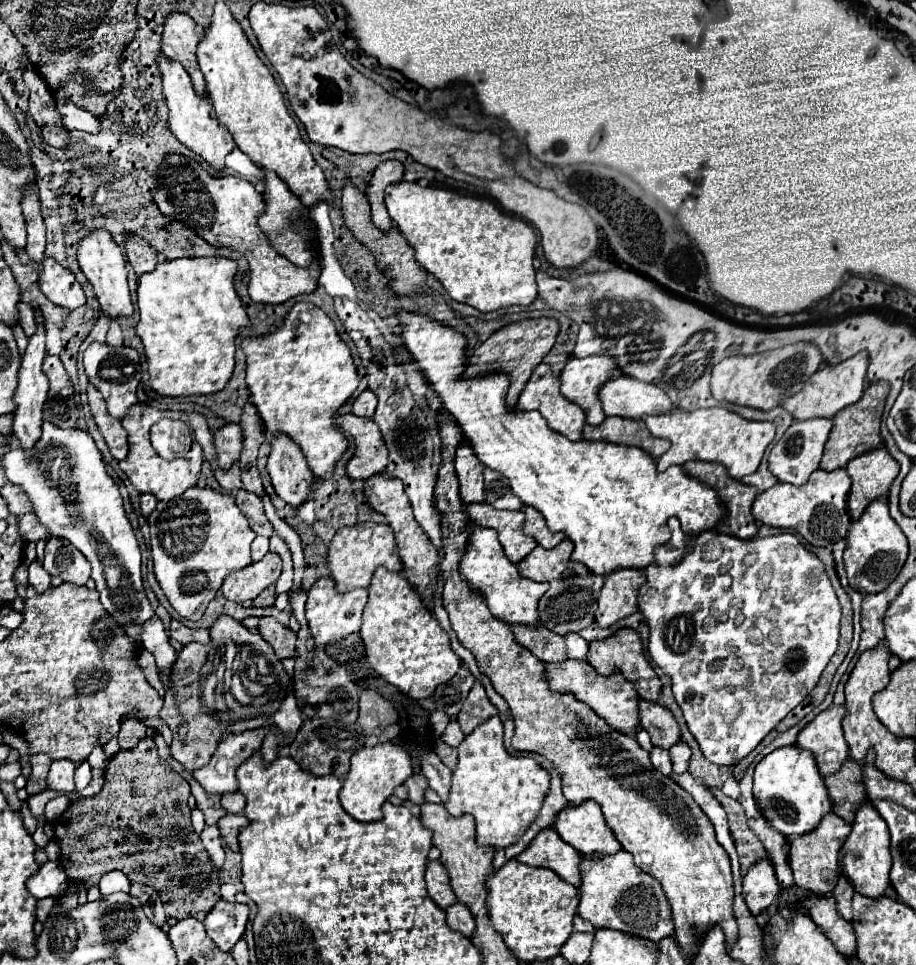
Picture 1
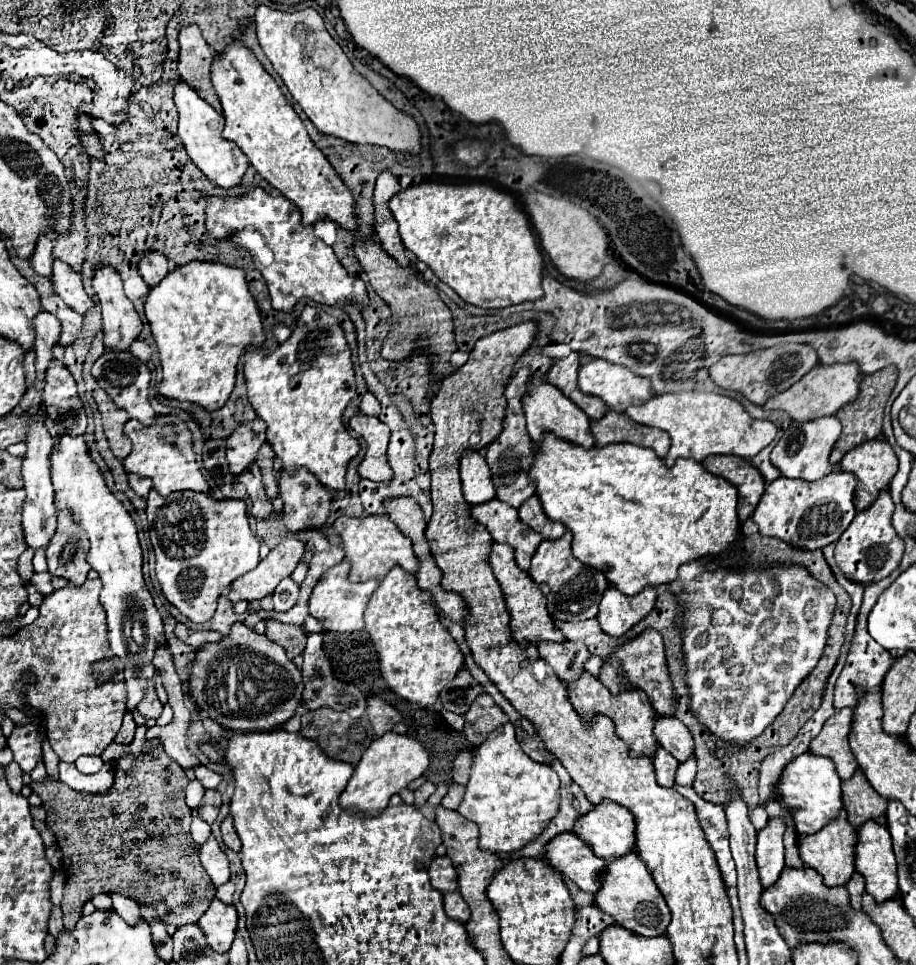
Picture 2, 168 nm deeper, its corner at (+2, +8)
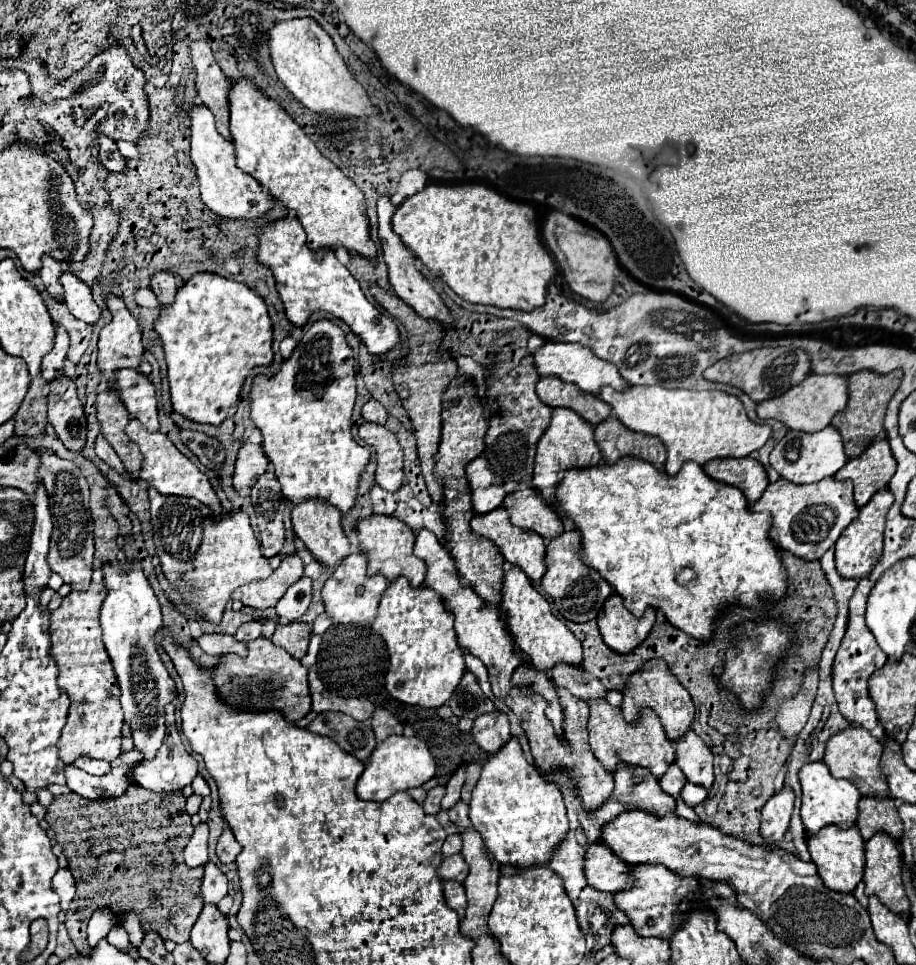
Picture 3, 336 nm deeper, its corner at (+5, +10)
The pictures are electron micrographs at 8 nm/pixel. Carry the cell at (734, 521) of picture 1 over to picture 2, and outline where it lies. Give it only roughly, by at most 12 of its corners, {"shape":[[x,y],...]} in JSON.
{"shape":[[709,455],[703,467],[739,489],[739,519],[751,517],[765,481],[741,457]]}

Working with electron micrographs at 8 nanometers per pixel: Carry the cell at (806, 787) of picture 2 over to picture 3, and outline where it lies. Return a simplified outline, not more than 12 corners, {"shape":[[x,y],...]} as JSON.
{"shape":[[824,763],[804,765],[802,823],[852,827],[858,789]]}

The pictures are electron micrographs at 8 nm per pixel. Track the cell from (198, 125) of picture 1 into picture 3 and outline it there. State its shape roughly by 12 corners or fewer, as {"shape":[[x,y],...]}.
{"shape":[[200,105],[190,111],[192,161],[204,205],[256,221],[270,193],[236,165],[232,143]]}

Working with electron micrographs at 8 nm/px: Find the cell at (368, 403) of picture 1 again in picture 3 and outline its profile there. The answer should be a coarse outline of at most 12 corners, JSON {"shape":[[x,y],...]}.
{"shape":[[376,399],[362,407],[364,421],[384,425],[388,413]]}

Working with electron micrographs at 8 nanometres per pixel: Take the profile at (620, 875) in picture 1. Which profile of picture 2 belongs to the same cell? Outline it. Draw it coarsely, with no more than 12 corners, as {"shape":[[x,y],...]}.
{"shape":[[635,851],[601,875],[595,907],[657,937],[671,911]]}

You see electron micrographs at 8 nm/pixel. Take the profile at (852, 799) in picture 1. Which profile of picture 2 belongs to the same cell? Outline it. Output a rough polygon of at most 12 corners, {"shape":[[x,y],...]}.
{"shape":[[863,771],[841,781],[843,807],[853,827],[881,821],[887,809]]}

